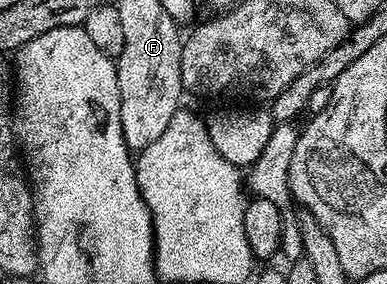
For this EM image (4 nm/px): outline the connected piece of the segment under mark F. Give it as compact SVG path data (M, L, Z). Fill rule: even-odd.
M170 17L167 21L121 21L125 31L125 51L117 58L117 83L121 91L121 131L127 148L138 151L149 147L169 127L173 115L181 108L179 100L185 97L181 83L181 51L184 38L179 37L180 26Z

